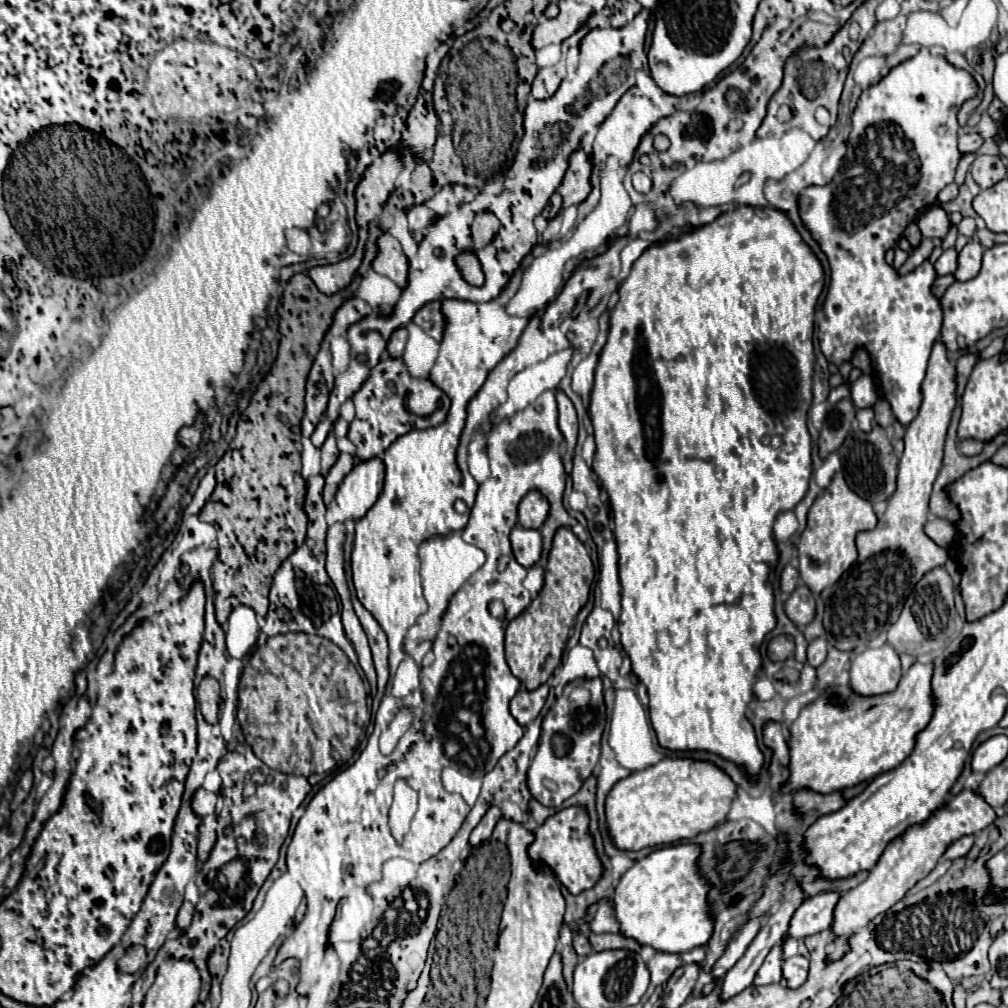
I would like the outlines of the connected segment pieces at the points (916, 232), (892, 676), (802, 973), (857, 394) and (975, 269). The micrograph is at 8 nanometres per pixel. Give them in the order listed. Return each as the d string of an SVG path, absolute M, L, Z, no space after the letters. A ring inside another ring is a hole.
M912 222L912 224L906 228L904 238L910 242L912 248L918 248L918 246L920 246L920 242L922 242L922 234L920 234L920 228L918 228L916 222Z
M890 644L868 648L850 666L850 686L862 696L876 696L894 692L902 676L900 658Z
M800 954L786 958L782 964L782 974L788 982L788 988L802 986L806 982L806 976L808 976L808 960Z
M860 376L858 380L854 380L850 384L850 398L852 398L852 404L856 408L870 408L874 406L878 394L874 390L874 384L872 384L872 378L870 376Z
M968 242L960 252L958 252L958 268L954 272L956 280L970 280L980 272L982 266L982 254L984 248L980 242Z

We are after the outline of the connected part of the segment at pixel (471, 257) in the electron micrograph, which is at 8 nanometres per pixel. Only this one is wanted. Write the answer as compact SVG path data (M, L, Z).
M462 252L456 256L456 266L462 274L462 278L472 284L472 286L482 286L485 281L484 274L482 274L482 268L480 268L480 260L474 252Z

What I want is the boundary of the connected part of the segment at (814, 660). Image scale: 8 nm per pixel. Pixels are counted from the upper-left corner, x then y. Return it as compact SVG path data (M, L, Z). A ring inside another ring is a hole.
M816 638L808 644L808 660L810 666L820 666L826 660L826 640L824 638Z

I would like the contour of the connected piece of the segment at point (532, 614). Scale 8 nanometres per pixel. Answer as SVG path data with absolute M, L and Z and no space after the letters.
M558 528L552 540L552 550L548 552L544 588L520 616L510 620L506 628L506 662L512 674L528 690L536 690L544 684L560 664L574 618L588 600L594 570L584 544L574 536L574 532L570 528Z

